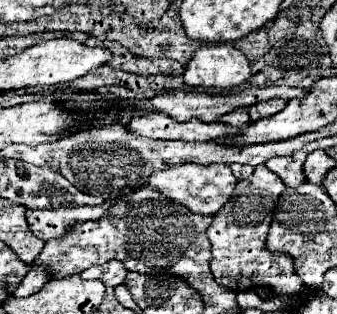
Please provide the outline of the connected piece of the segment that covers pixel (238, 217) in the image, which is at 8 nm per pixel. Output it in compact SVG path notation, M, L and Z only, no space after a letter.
M257 165L253 175L239 181L235 193L219 213L213 215L213 223L207 229L211 241L211 273L215 279L233 291L245 291L255 287L269 287L281 295L295 295L303 289L303 281L295 273L295 263L287 253L269 251L265 241L271 227L271 215L283 193L285 185L265 165Z

